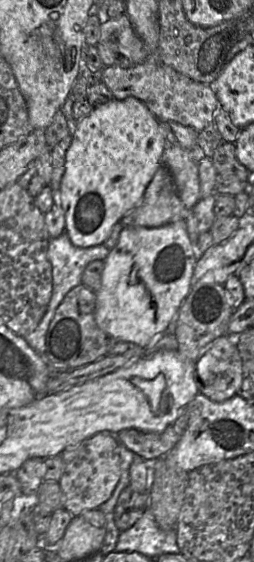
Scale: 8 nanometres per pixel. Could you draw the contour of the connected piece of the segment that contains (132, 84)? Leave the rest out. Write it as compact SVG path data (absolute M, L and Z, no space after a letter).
M156 53L155 56L149 55L147 60L131 68L105 66L102 69L101 81L111 91L115 99L123 100L129 96L133 96L141 100L159 121L173 121L190 127L197 132L213 122L215 111L219 107L217 97L209 84L194 81L186 75L177 72L172 67L163 64L156 57Z

